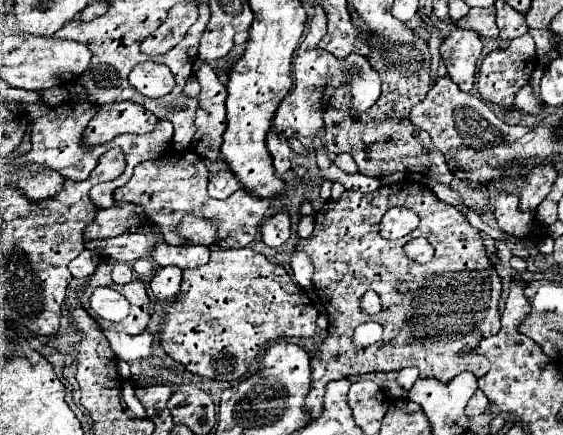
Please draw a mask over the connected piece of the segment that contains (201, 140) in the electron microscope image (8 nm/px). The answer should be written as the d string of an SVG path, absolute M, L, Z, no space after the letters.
M201 62L197 70L197 80L201 84L199 108L195 118L197 134L189 148L213 162L219 158L219 148L223 142L221 136L227 128L227 118L225 118L227 88L219 82L215 70L207 62Z

